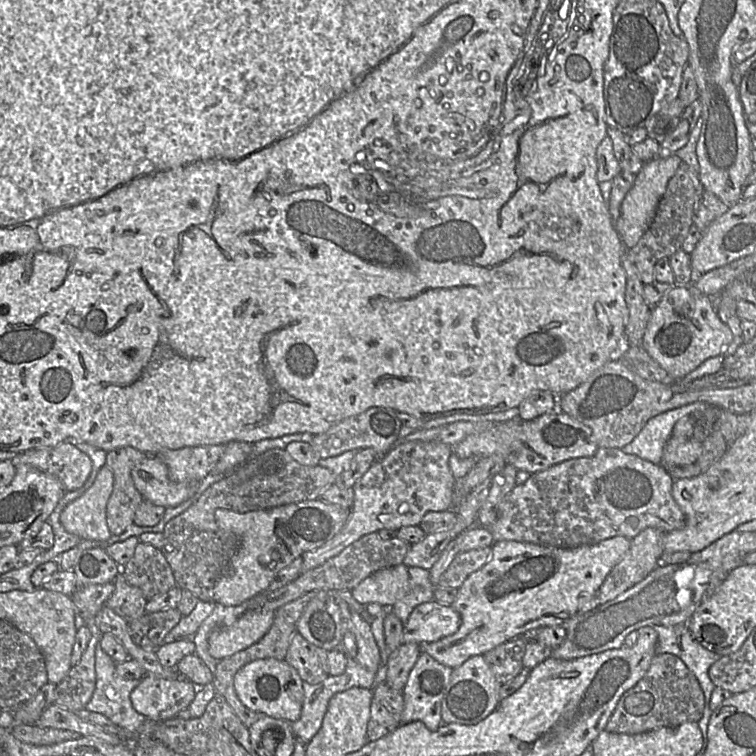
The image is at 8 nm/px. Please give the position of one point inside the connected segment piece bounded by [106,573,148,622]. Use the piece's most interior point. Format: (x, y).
(128, 601)

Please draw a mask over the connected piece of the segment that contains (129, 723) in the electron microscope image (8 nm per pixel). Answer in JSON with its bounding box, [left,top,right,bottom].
[85,646,147,737]

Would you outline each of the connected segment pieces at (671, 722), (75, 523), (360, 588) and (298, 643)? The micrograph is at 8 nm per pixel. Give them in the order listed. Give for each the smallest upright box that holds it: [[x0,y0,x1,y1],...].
[[605,653,706,734],[60,465,113,547],[351,563,410,607],[283,633,328,684]]

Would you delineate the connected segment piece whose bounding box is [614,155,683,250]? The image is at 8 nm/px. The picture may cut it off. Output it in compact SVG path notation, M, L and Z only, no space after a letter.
M676 155L666 158L656 157L648 162L644 162L633 186L621 203L619 218L614 222L624 249L629 250L635 246L647 231L655 216L659 201L666 191L669 180L682 163L682 160Z

